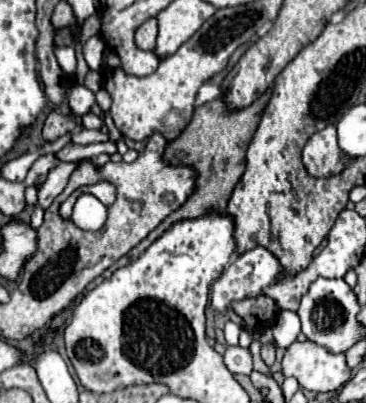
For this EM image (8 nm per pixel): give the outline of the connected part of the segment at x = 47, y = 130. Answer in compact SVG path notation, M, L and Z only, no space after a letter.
M52 111L48 117L46 117L46 123L44 123L44 131L42 131L42 137L44 141L56 141L58 137L66 135L66 133L72 133L76 129L76 119L74 117L66 117L66 115L60 115L56 111Z

